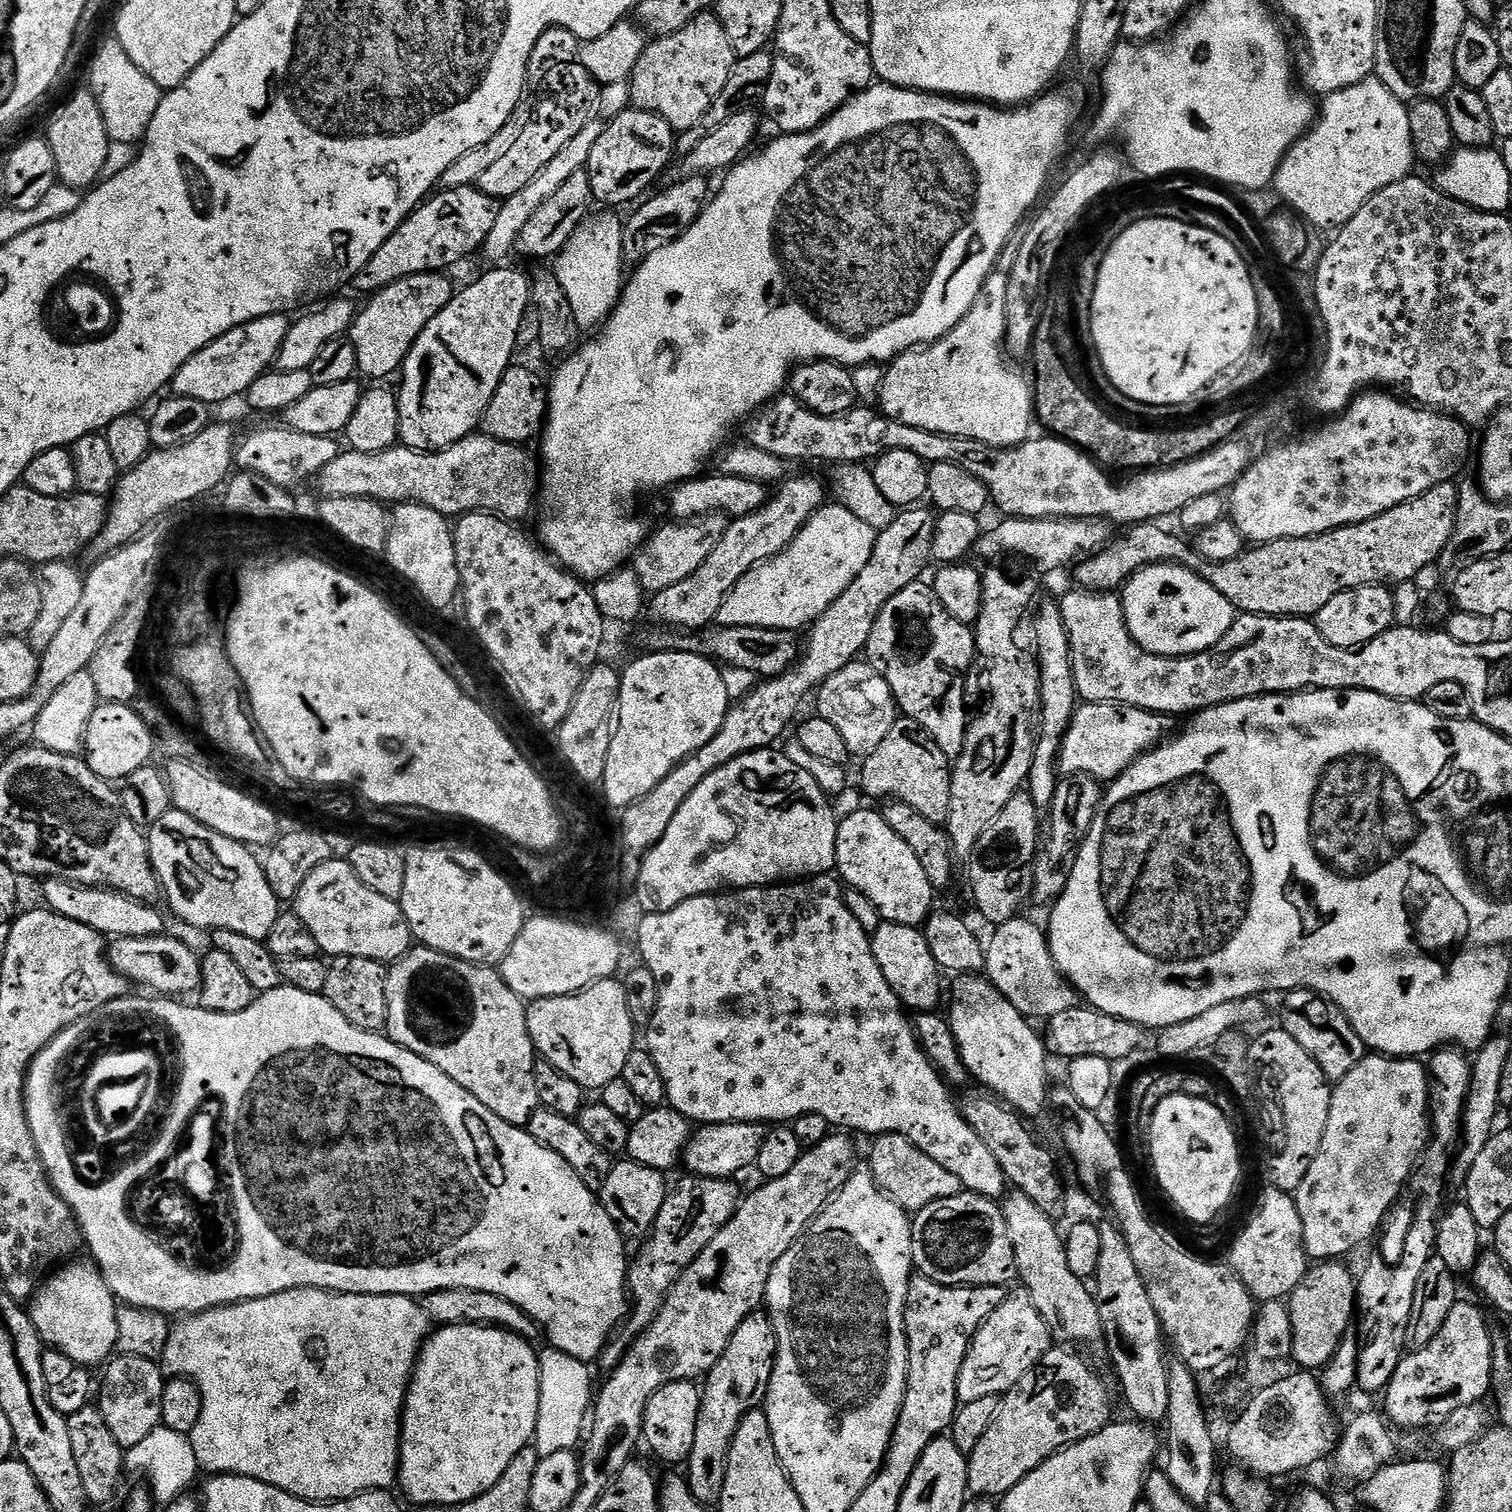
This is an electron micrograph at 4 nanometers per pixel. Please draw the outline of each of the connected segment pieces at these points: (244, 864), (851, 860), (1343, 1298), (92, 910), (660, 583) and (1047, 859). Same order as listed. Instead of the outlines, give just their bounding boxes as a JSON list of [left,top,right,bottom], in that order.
[[146,822,282,941],[835,810,930,928],[1286,1262,1356,1370],[43,881,153,940],[634,516,726,594],[1034,782,1094,898]]

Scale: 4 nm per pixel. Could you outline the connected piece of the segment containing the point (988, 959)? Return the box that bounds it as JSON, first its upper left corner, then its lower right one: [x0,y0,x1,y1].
[984,916,1077,1022]

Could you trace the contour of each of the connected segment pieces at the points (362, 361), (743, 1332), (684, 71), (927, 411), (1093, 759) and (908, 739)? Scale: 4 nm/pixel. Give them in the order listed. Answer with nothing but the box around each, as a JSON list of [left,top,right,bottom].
[[346,272,454,382],[686,1310,774,1501],[630,14,734,133],[878,278,1034,450],[1059,703,1168,782],[858,726,950,825]]

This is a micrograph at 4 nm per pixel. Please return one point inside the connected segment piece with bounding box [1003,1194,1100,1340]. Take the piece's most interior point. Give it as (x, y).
(1038, 1255)

